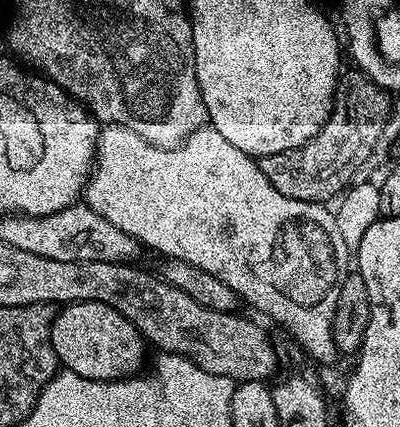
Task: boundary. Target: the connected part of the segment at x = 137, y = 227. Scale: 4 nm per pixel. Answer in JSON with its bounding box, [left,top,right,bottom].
[83,123,351,364]

